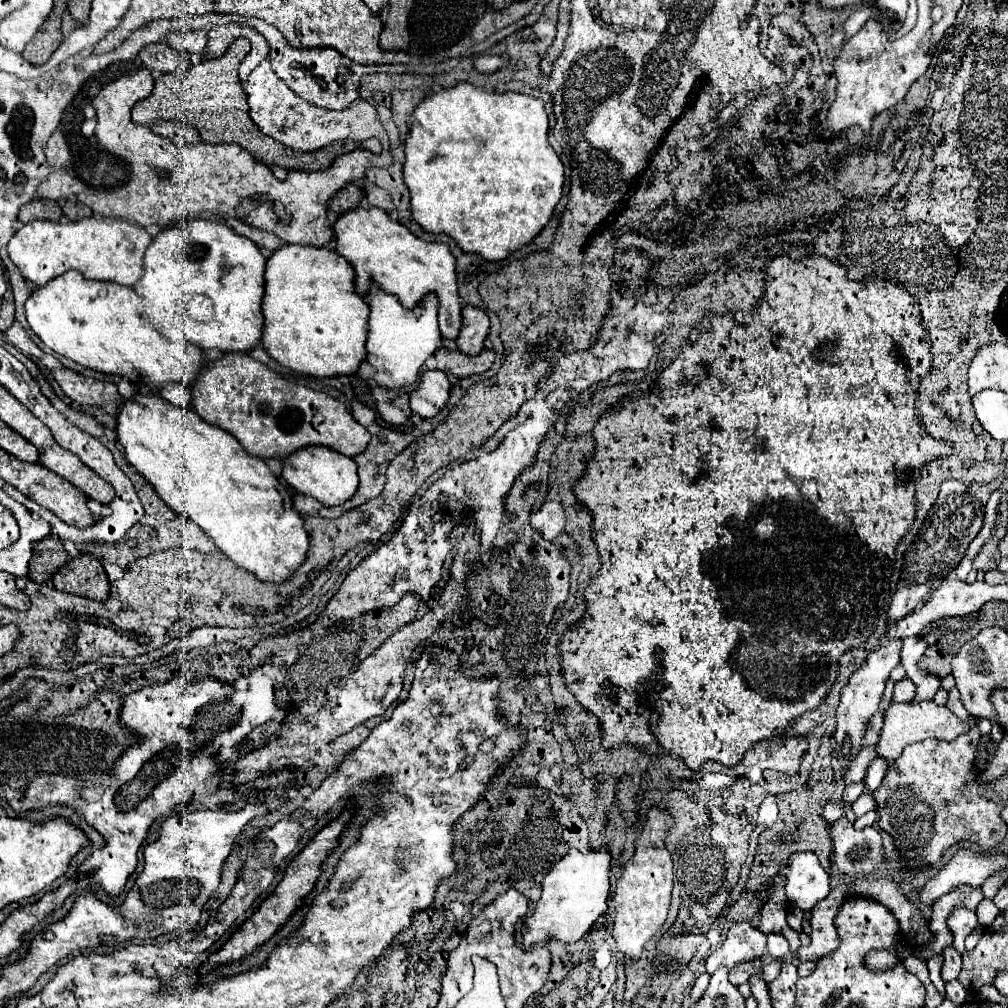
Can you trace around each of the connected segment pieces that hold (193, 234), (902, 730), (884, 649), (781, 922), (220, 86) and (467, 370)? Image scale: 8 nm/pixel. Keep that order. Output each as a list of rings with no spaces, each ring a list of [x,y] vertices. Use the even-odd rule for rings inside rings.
[[[193,218],[163,228],[151,240],[143,258],[143,278],[137,280],[143,284],[143,294],[142,286],[136,294],[142,298],[151,326],[172,342],[191,342],[199,348],[215,348],[221,352],[249,352],[261,340],[263,272],[265,258],[249,238],[239,236],[223,222]]]
[[[923,700],[923,702],[913,702],[913,704],[891,704],[885,714],[885,724],[879,736],[877,752],[885,760],[895,760],[907,744],[915,744],[927,738],[939,738],[939,740],[955,740],[963,732],[971,728],[971,722],[961,722],[955,714],[949,712],[945,706],[937,706],[933,700]]]
[[[893,638],[893,640],[887,640],[883,646],[879,646],[875,652],[871,652],[865,660],[865,664],[853,672],[853,676],[849,678],[849,684],[847,688],[841,692],[841,704],[837,708],[837,732],[835,732],[835,738],[837,738],[837,748],[835,748],[835,758],[839,760],[841,768],[847,770],[849,768],[849,760],[861,750],[863,746],[863,736],[865,736],[865,728],[867,728],[867,722],[869,718],[877,712],[877,706],[883,698],[883,690],[885,690],[885,682],[889,680],[889,674],[891,670],[901,664],[901,646],[903,646],[903,640],[901,638]],[[845,736],[849,736],[853,740],[853,752],[843,758],[839,754],[839,748],[845,740]]]
[[[779,872],[773,880],[773,896],[769,896],[769,900],[763,904],[761,908],[761,922],[759,922],[759,930],[763,930],[765,934],[781,934],[787,938],[791,952],[797,952],[801,946],[799,934],[787,924],[785,920],[787,916],[787,898],[785,898],[785,876]]]
[[[241,36],[227,48],[225,56],[203,60],[201,64],[191,66],[189,70],[163,74],[161,78],[155,80],[153,92],[131,108],[131,120],[137,124],[151,124],[155,120],[181,120],[183,124],[195,126],[201,132],[203,142],[209,142],[209,144],[235,142],[243,146],[245,150],[249,150],[259,162],[275,164],[287,170],[291,168],[293,170],[321,170],[321,168],[327,168],[337,156],[349,152],[353,144],[341,142],[341,140],[331,142],[325,148],[319,148],[313,152],[299,152],[299,150],[285,148],[281,142],[259,132],[259,128],[249,118],[247,96],[237,76],[237,68],[241,60],[247,56],[249,48],[251,48],[251,42],[245,36]]]
[[[439,348],[435,352],[435,360],[437,360],[437,368],[443,370],[445,374],[451,374],[455,378],[465,378],[471,374],[481,374],[481,372],[489,370],[495,360],[495,350],[483,348],[481,354],[477,354],[477,356],[465,356],[459,350]]]

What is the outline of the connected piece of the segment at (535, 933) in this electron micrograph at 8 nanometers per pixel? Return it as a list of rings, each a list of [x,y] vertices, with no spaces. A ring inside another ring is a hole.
[[[605,846],[589,852],[579,852],[571,848],[565,858],[561,858],[551,872],[543,878],[543,894],[535,904],[535,912],[523,922],[523,946],[533,946],[533,942],[559,940],[563,944],[577,942],[595,920],[607,910],[609,896],[609,872],[611,854]]]

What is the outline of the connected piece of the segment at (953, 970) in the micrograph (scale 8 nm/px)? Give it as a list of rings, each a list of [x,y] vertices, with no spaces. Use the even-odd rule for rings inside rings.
[[[951,946],[951,948],[945,948],[943,950],[943,958],[945,958],[945,964],[943,964],[943,972],[941,972],[941,978],[945,982],[957,978],[959,970],[961,970],[961,954]]]

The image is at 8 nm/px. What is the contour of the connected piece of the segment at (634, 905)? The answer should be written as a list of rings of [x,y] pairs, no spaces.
[[[657,808],[649,810],[647,824],[635,842],[635,856],[629,860],[629,864],[625,864],[625,872],[617,880],[617,888],[613,894],[617,910],[613,938],[617,942],[619,952],[623,952],[633,960],[641,958],[645,944],[655,934],[655,930],[661,928],[669,912],[671,888],[673,888],[673,860],[663,844],[663,836],[665,830],[671,828],[671,822],[673,818],[667,812],[661,812]]]

